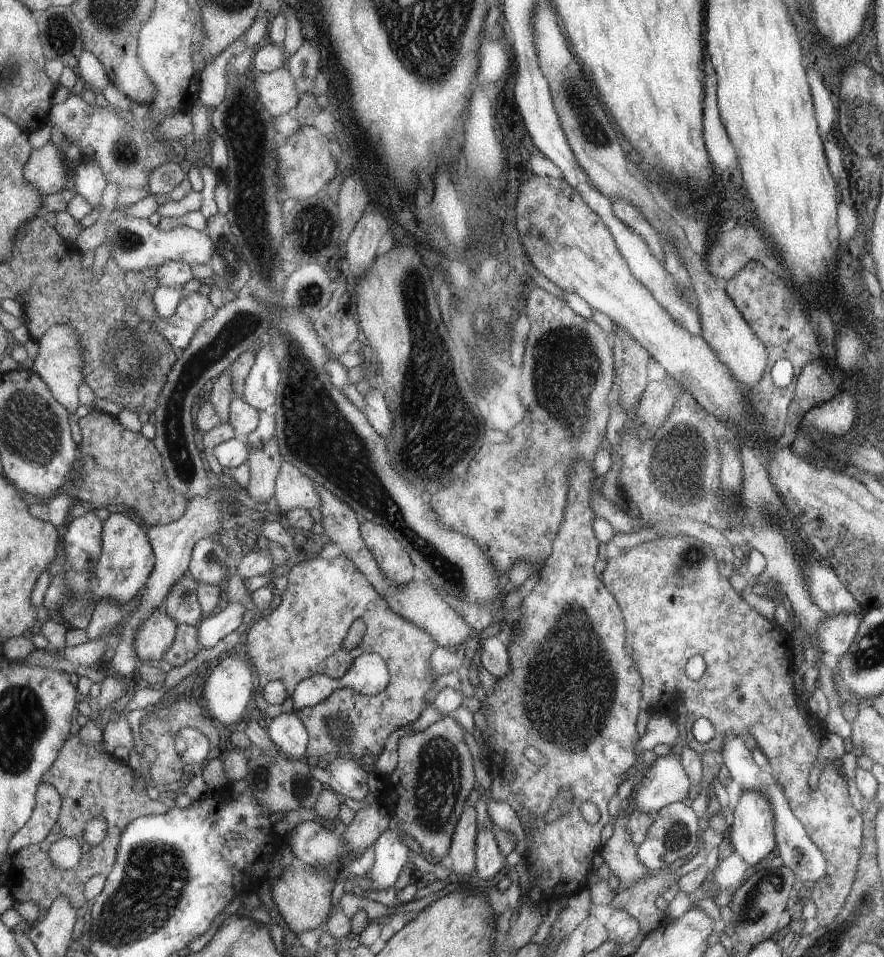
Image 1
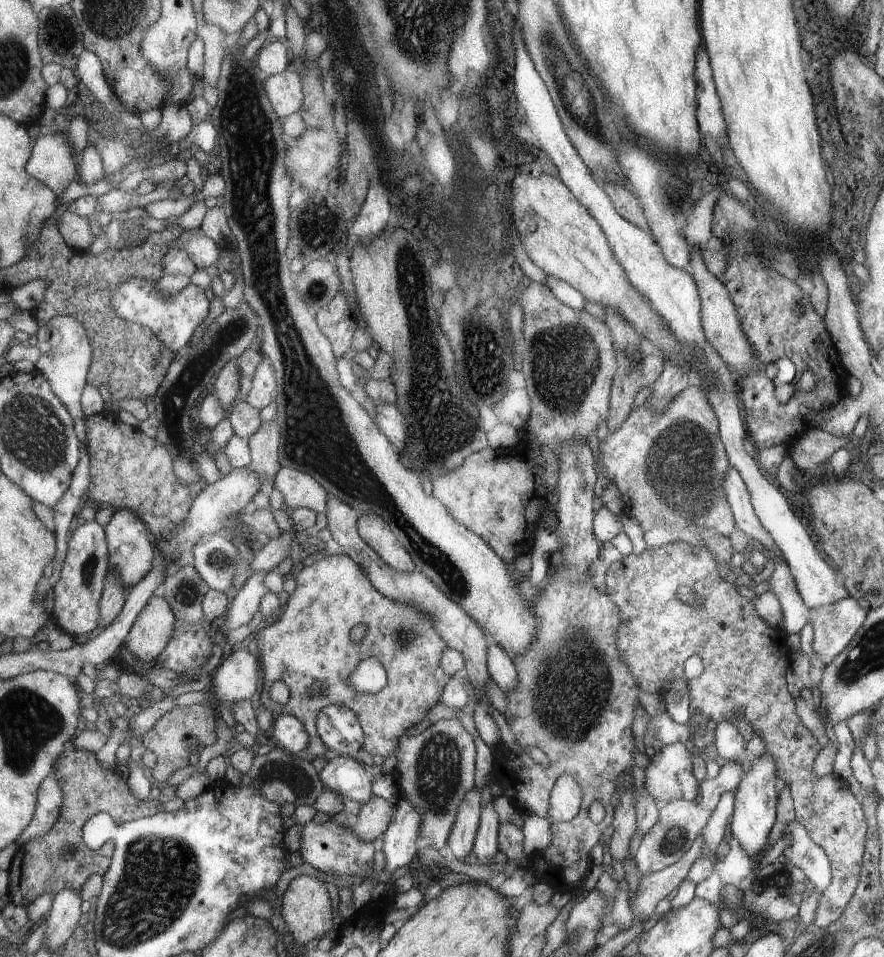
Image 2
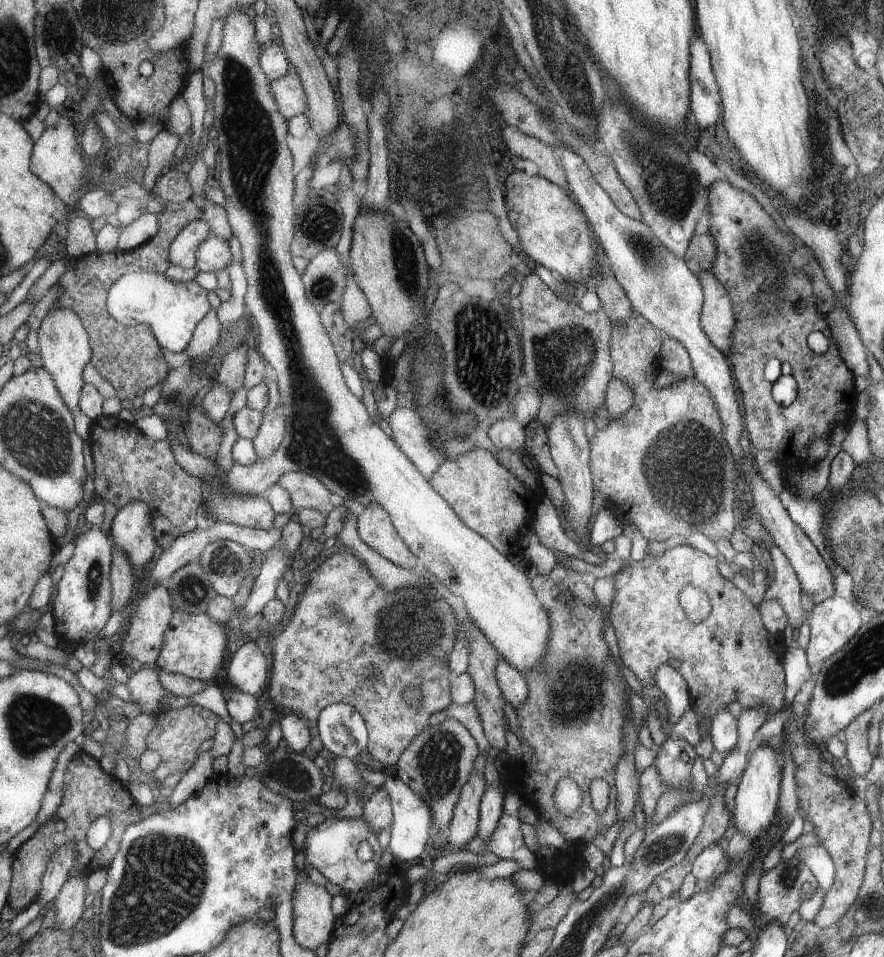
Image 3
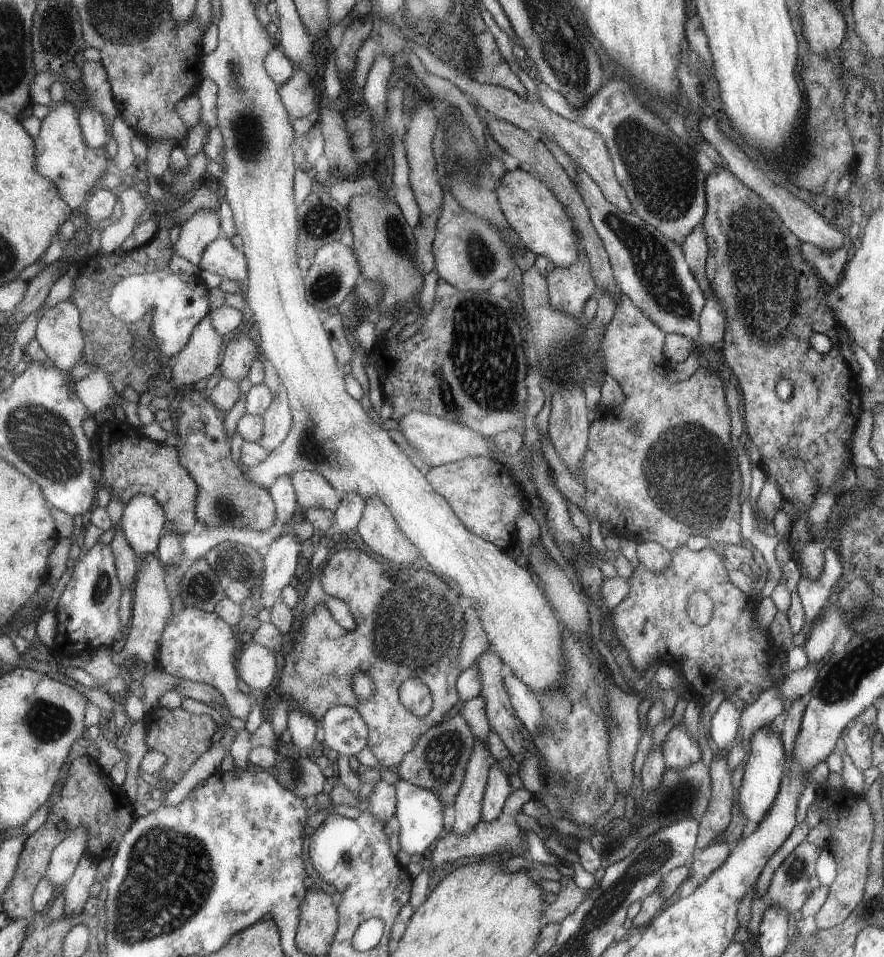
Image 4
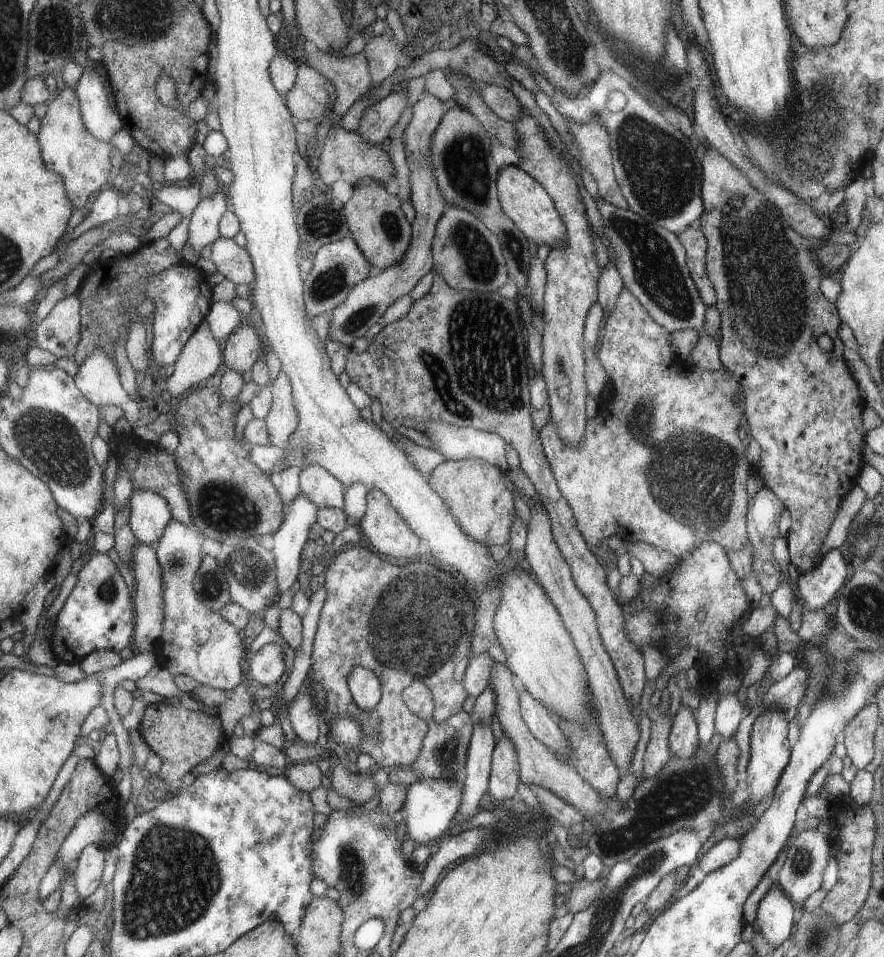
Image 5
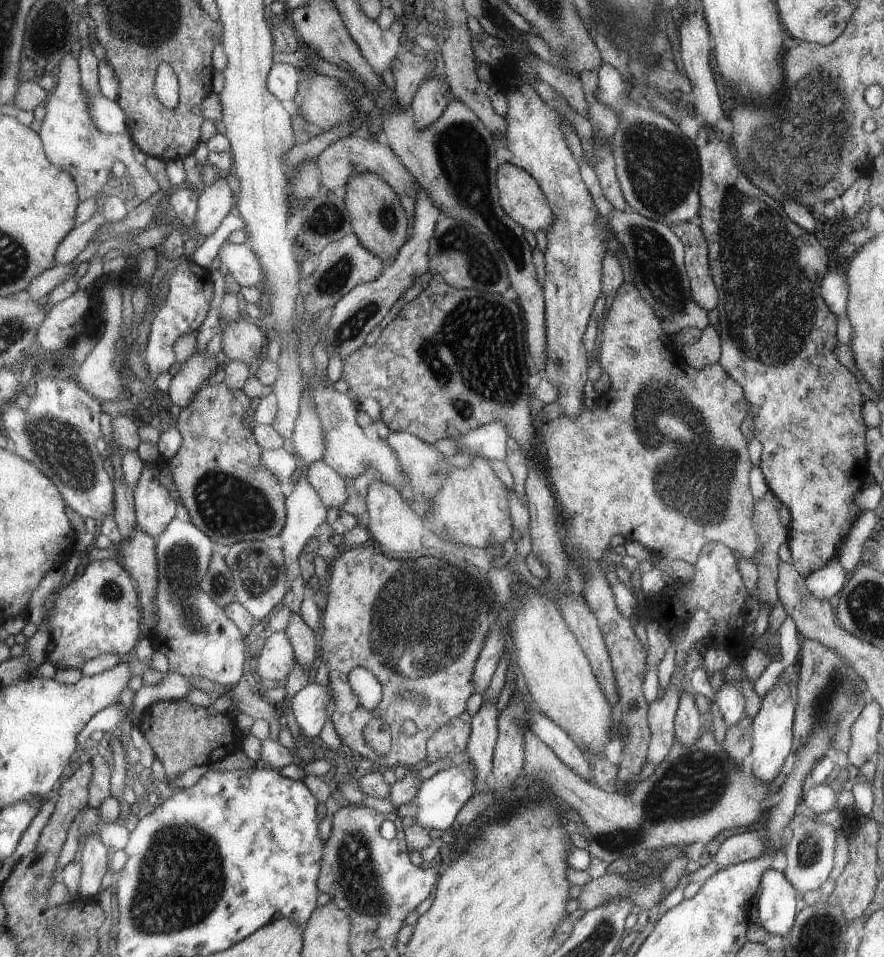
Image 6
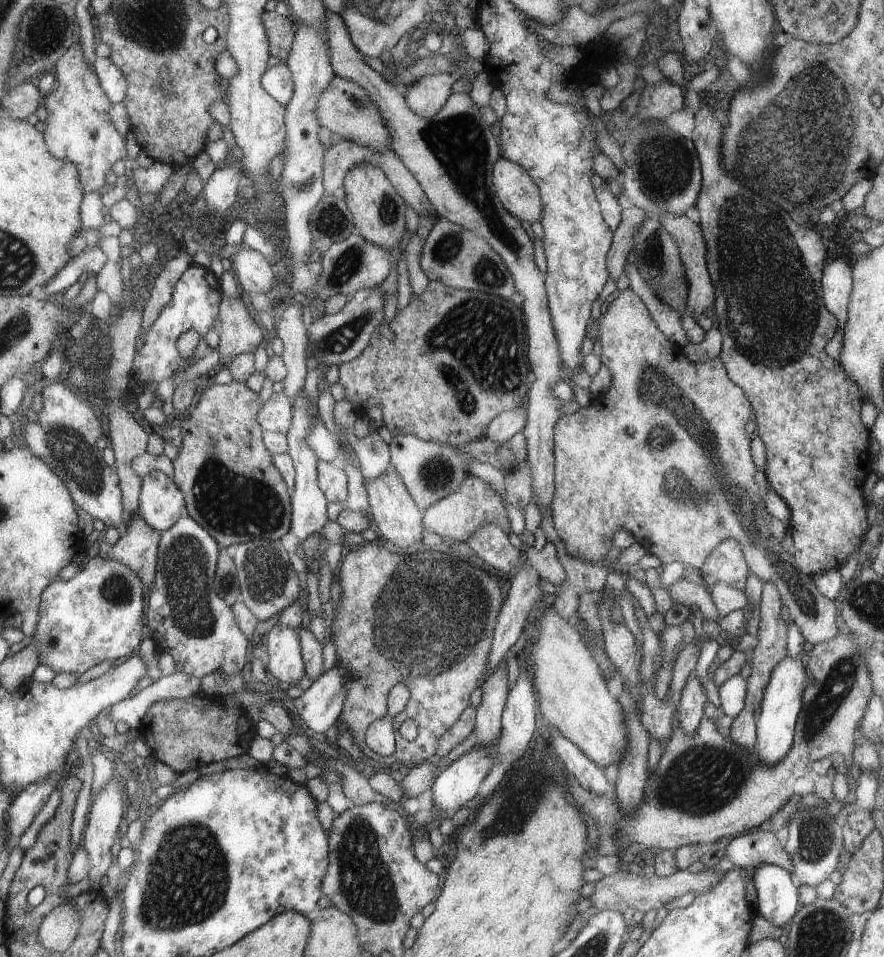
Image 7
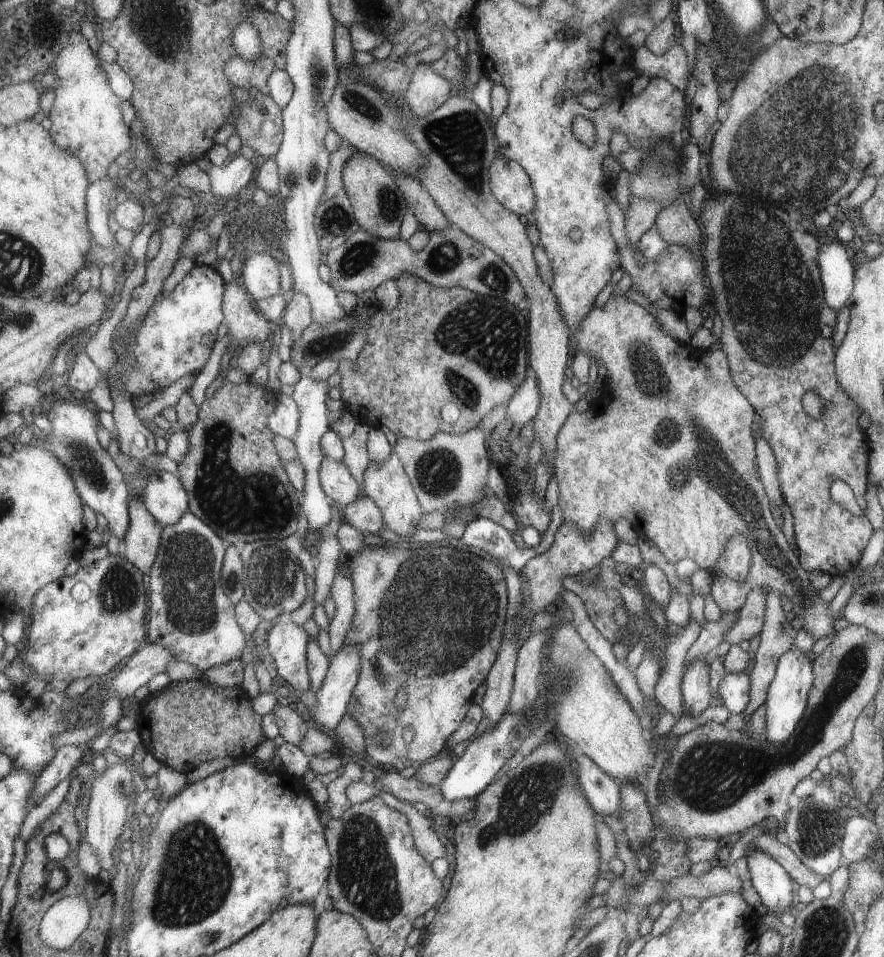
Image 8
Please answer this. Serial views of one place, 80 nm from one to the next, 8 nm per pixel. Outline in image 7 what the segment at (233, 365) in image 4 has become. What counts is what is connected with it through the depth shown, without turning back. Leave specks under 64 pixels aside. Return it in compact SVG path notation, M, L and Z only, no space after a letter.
M242 292L239 296L223 296L220 305L221 357L232 359L253 354L263 338L263 330L249 316L251 307Z

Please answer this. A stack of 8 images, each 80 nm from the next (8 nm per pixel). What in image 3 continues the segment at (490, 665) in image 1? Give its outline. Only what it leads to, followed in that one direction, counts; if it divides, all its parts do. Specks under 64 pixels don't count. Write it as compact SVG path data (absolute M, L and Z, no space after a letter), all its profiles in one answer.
M503 658L497 660L494 675L500 693L504 700L509 702L515 710L526 701L526 695L528 694L527 682L525 682L523 675Z

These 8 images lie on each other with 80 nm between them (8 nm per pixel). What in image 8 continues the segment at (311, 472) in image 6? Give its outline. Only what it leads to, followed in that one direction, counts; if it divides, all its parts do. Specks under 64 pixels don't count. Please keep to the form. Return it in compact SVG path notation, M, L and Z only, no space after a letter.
M323 458L319 464L318 478L325 496L341 507L356 501L361 490L341 460Z

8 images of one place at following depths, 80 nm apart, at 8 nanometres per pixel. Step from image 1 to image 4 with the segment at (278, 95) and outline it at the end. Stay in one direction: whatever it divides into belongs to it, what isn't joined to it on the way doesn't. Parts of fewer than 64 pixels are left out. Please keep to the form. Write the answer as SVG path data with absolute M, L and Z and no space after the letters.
M303 69L295 71L291 78L280 86L279 93L291 118L312 118L318 108L317 86L313 84L313 76Z

